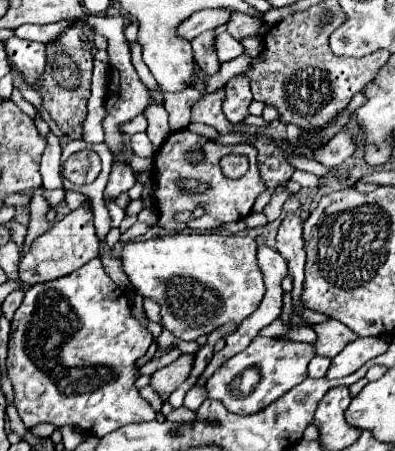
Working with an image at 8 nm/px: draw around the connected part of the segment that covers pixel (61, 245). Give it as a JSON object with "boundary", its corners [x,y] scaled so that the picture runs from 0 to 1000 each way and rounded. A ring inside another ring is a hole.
{"boundary":[[[203,459],[182,472],[172,472],[157,490],[127,499],[127,508],[116,517],[106,517],[101,525],[86,530],[71,561],[51,574],[51,619],[76,632],[152,619],[172,605],[187,605],[192,596],[218,588],[238,570],[248,570],[248,548],[253,548],[253,539],[248,539],[243,512],[238,512],[233,468],[223,459]]]}

